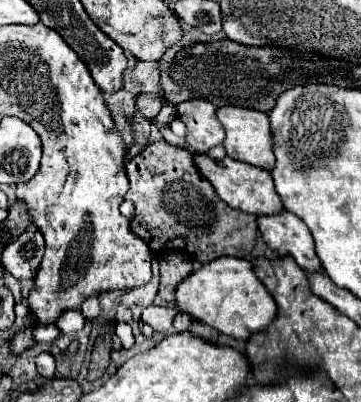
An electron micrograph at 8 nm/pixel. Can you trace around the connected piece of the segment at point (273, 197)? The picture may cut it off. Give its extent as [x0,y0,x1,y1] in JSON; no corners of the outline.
[195,155,283,215]

